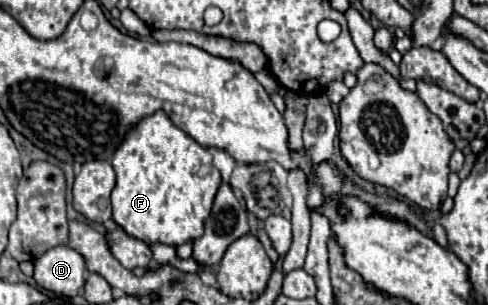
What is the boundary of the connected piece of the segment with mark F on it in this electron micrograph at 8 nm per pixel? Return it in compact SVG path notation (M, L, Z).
M163 110L151 116L143 116L143 120L127 130L123 144L119 144L111 158L111 164L117 174L117 184L111 192L113 220L129 236L149 244L163 242L169 246L179 246L203 234L203 222L211 212L213 198L221 184L221 174L213 166L213 156L209 154L209 150L195 142L191 136L187 136L181 128L177 128Z

